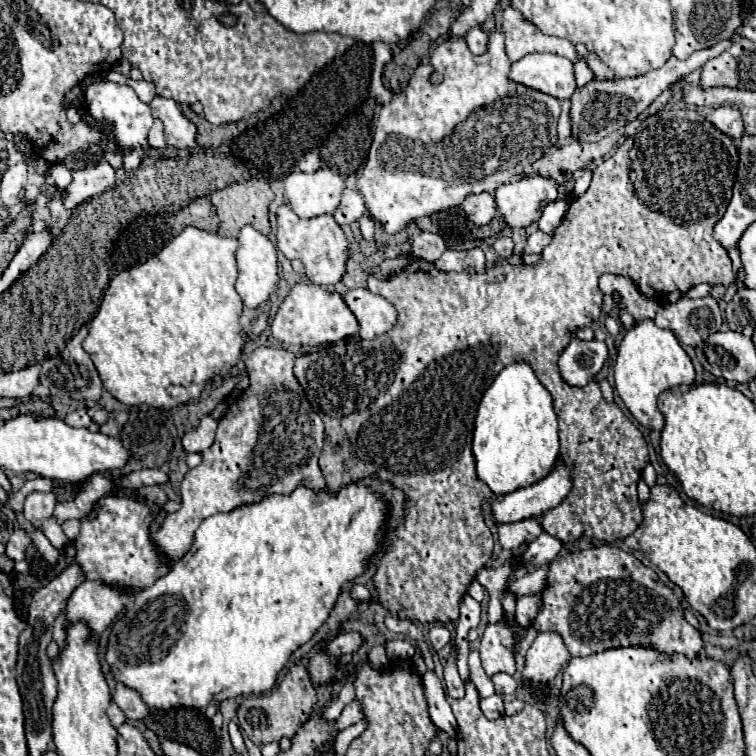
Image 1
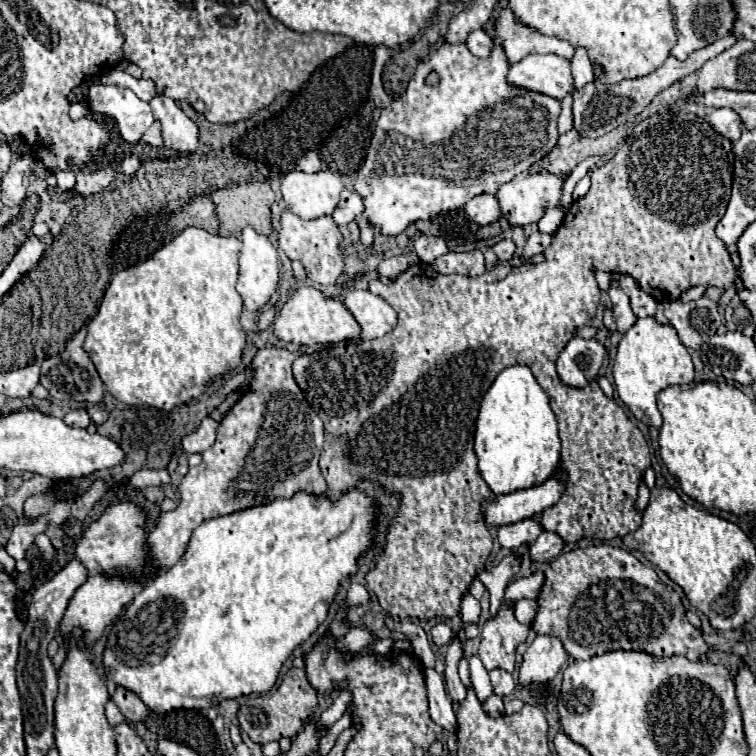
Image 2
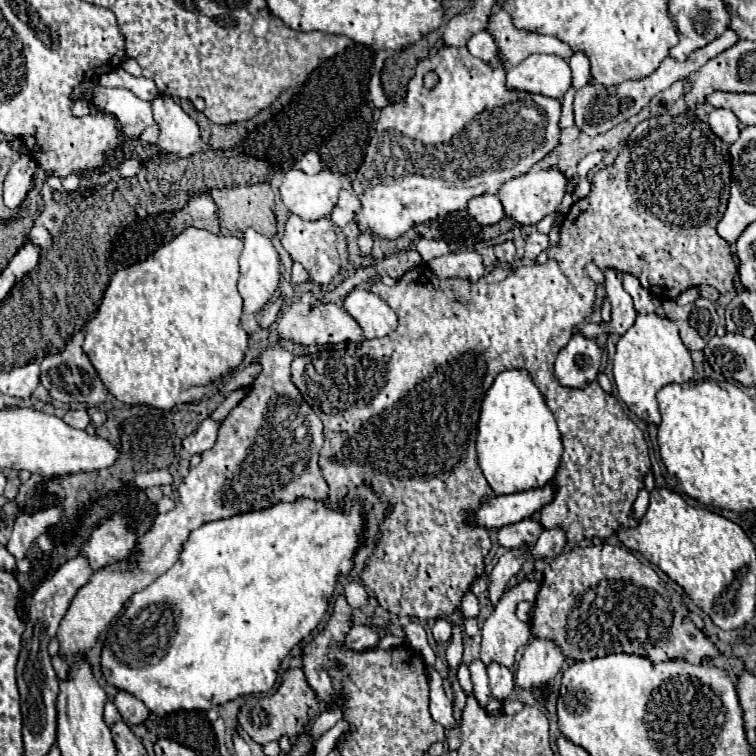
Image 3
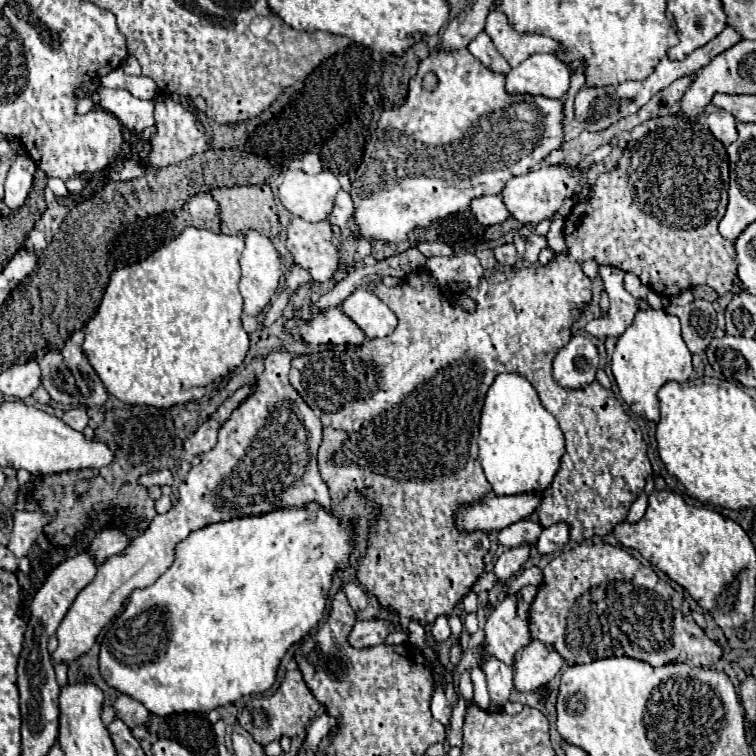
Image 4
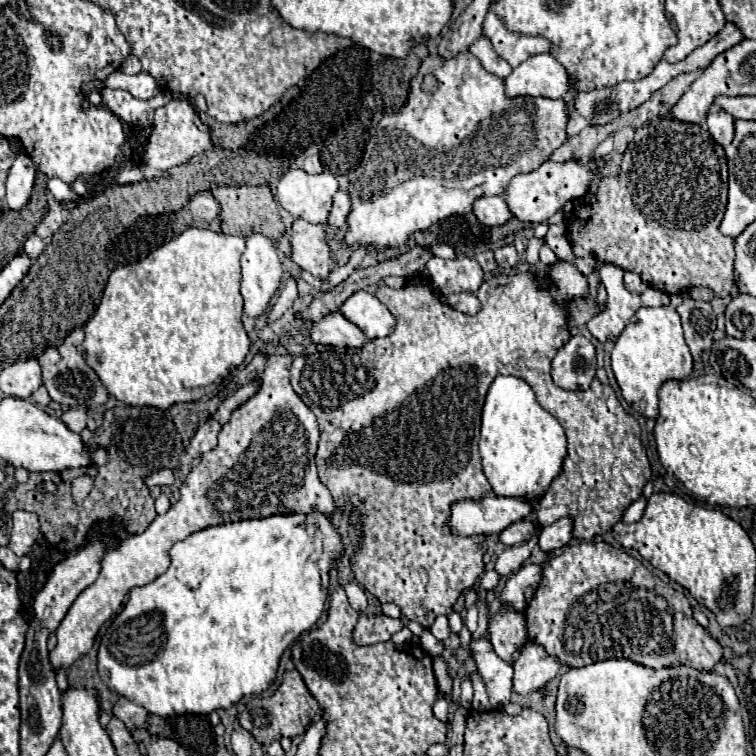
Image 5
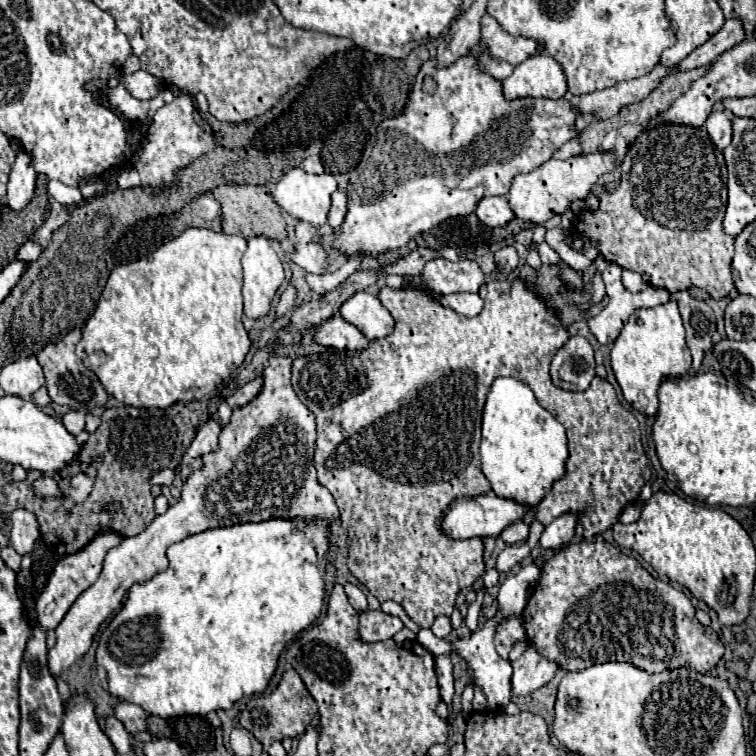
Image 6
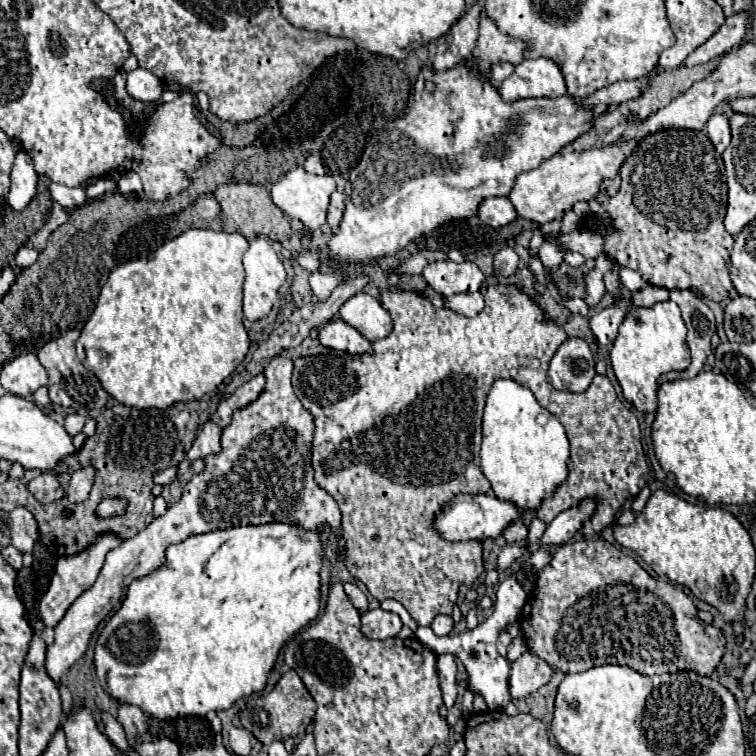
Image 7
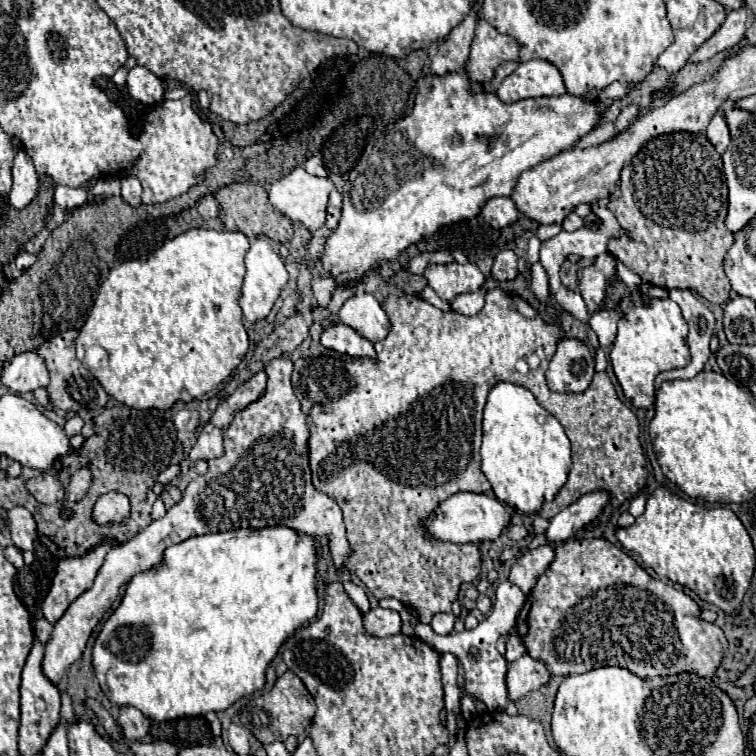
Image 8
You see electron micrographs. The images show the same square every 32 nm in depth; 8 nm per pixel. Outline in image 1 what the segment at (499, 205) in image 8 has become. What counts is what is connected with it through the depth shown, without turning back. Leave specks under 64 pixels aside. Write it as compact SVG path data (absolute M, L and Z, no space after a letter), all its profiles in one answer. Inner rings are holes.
M482 192L482 194L474 194L474 196L468 196L462 204L462 210L466 212L466 216L482 226L482 224L490 224L492 218L498 214L498 208L496 208L496 200L492 194L488 192Z

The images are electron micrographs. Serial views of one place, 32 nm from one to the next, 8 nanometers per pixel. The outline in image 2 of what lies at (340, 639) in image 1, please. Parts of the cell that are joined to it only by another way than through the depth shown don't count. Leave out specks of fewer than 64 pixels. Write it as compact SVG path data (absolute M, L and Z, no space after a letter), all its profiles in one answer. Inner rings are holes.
M350 628L350 632L338 642L338 650L358 654L364 646L370 646L374 642L374 636L368 630L362 628Z

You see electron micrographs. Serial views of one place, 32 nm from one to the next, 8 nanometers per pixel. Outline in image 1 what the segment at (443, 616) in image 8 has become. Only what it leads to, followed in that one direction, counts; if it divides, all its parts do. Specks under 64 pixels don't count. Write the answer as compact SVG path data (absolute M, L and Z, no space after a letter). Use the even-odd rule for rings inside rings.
M444 624L432 626L430 632L428 632L428 642L434 650L440 650L442 646L446 646L450 642L450 630Z

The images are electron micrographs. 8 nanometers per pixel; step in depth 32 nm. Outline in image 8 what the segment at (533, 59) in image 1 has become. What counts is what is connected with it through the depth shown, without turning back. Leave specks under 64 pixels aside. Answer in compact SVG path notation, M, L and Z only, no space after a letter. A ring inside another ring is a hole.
M528 60L504 78L500 88L496 90L496 96L504 104L512 104L524 98L560 96L564 92L566 88L562 82L562 74L556 66L546 60Z

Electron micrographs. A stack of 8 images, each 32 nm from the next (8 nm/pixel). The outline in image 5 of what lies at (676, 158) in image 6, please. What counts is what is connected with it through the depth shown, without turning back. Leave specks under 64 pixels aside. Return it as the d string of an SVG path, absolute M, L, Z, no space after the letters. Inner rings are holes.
M670 118L656 120L656 122L650 122L650 124L636 130L634 140L628 144L628 150L624 152L620 176L602 178L602 182L598 186L598 194L596 194L598 200L594 204L584 204L584 206L574 208L574 216L570 218L570 224L568 224L568 240L572 244L572 250L578 256L588 256L590 252L594 252L598 260L612 262L612 264L620 266L622 270L636 272L636 274L642 276L642 282L646 282L648 286L658 288L662 292L668 292L670 296L678 294L678 292L684 292L692 286L704 286L704 288L710 288L716 298L722 298L722 296L728 296L732 286L734 286L734 240L724 236L718 228L722 218L724 218L724 210L726 210L726 192L728 192L726 156L724 156L724 150L712 140L708 130L704 126L686 124L686 122L678 122L678 120L670 120Z

